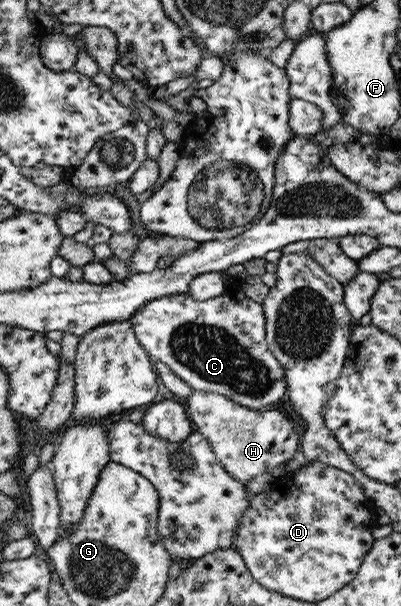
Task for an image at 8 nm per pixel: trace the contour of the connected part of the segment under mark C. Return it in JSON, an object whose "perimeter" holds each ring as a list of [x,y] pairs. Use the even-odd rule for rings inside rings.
{"perimeter":[[[229,286],[220,297],[196,301],[194,297],[180,293],[168,295],[140,307],[134,317],[130,318],[135,335],[140,345],[148,352],[152,360],[158,359],[180,379],[187,382],[192,390],[211,391],[227,396],[248,409],[263,409],[266,405],[275,405],[286,393],[287,382],[284,368],[274,357],[265,340],[266,315],[263,305],[250,301],[244,295],[228,293]]]}

